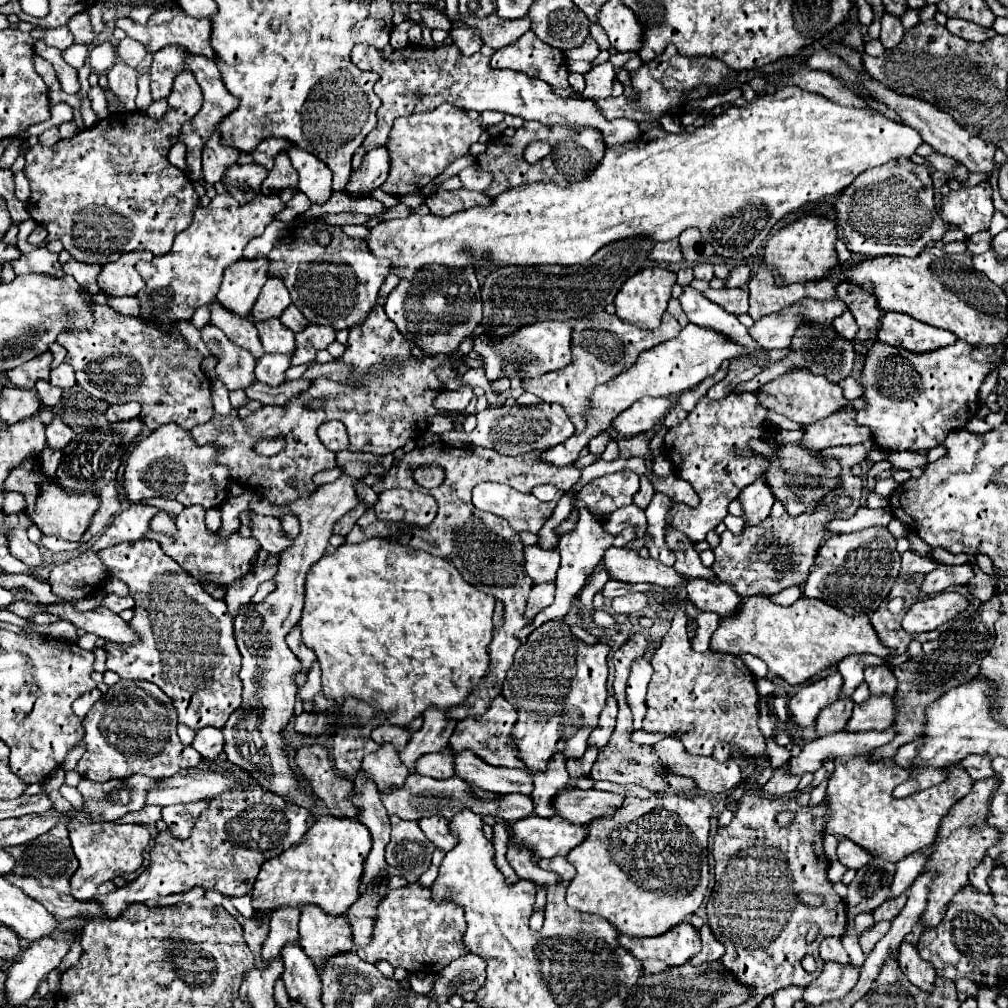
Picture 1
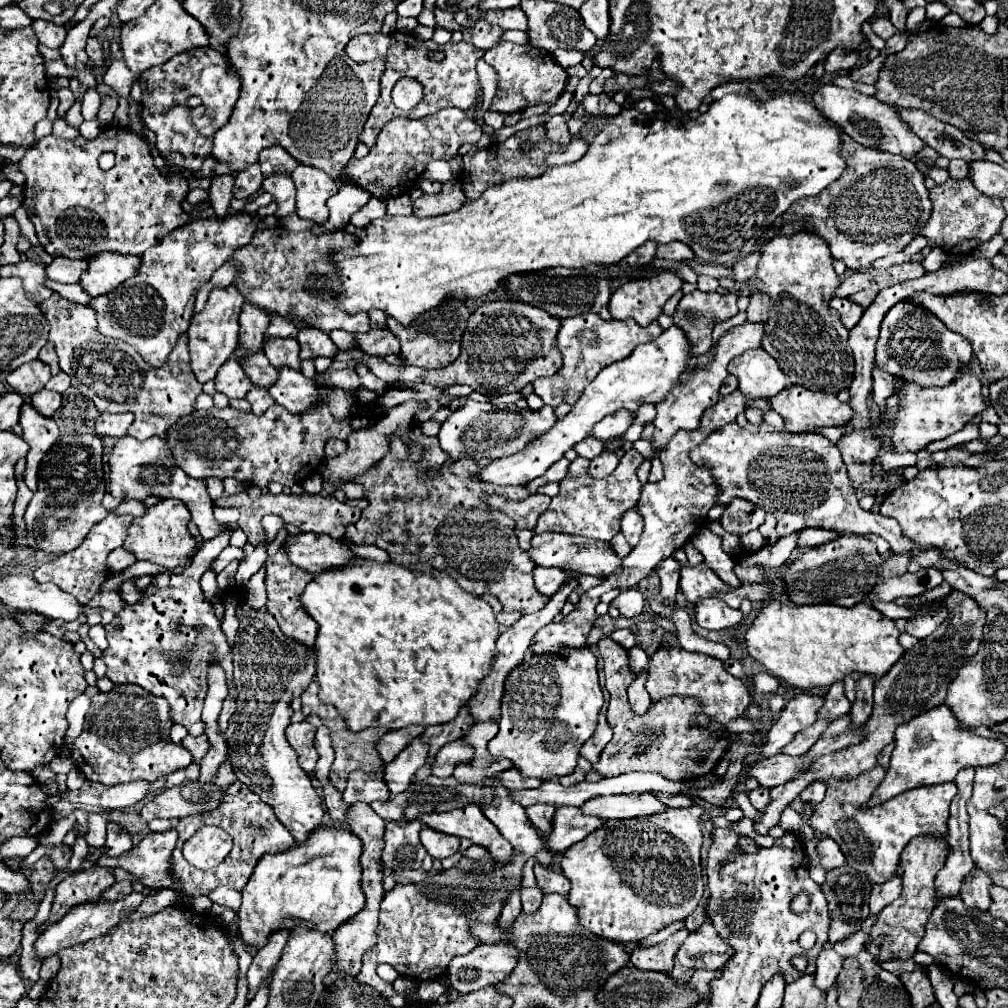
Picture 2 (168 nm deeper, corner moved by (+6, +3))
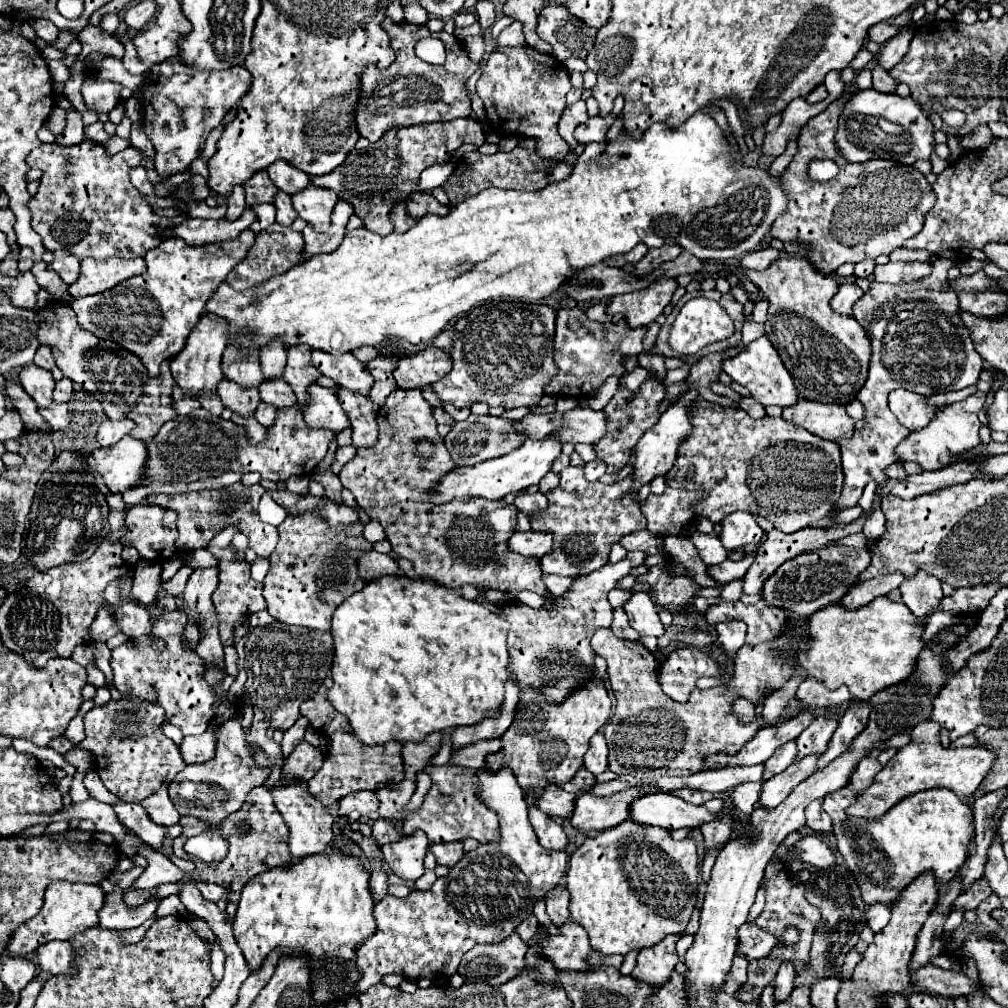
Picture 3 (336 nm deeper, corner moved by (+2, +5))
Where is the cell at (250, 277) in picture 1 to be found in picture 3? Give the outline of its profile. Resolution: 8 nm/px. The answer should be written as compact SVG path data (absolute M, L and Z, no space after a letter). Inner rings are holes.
M204 314L196 324L196 328L192 330L184 350L170 362L172 376L184 394L198 396L200 392L216 392L218 384L224 378L220 364L222 364L222 354L226 350L226 328L228 322L224 322L220 316Z

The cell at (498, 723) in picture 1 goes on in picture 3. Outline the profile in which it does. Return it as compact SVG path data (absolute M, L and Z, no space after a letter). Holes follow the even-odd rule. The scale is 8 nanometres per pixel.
M482 768L478 772L480 780L480 800L498 814L500 820L500 842L480 844L474 852L464 854L464 858L450 868L450 876L438 878L430 890L420 892L414 890L406 898L386 896L374 906L374 916L378 930L358 948L358 968L362 970L362 978L358 982L358 990L364 992L370 986L382 982L386 974L400 974L408 980L420 978L448 978L458 970L462 956L476 944L494 944L508 938L520 922L532 916L532 908L538 900L544 900L550 890L554 890L566 874L568 856L566 852L544 850L534 834L534 828L528 820L528 804L524 800L524 790L518 786L514 774L504 768L498 772L490 772Z

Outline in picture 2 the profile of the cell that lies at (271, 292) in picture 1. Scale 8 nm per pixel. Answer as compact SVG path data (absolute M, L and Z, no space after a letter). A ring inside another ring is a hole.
M250 302L244 304L240 314L240 346L236 350L236 358L240 358L248 350L262 348L262 340L268 324L270 324L270 316L268 312L264 312L264 308L254 306Z

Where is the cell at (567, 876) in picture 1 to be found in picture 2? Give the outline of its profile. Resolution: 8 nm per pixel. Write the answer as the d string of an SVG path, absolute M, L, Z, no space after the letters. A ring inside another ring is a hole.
M534 864L534 874L538 880L538 886L542 888L544 894L548 892L560 892L560 894L568 894L570 890L570 880L566 876L562 876L560 870L552 868L544 868L542 864Z

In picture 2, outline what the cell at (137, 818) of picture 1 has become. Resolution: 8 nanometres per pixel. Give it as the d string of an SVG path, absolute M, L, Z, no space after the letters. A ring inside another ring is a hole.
M226 760L226 764L220 766L214 784L202 786L198 782L188 782L182 786L168 788L166 792L154 796L154 800L148 800L142 806L140 816L148 822L154 818L174 820L174 818L196 814L196 812L206 812L220 804L222 788L232 782L236 782L236 774L232 772L230 762Z

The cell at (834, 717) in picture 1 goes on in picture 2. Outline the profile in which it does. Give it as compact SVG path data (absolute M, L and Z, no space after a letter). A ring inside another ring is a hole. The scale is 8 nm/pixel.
M816 720L810 728L798 732L794 736L794 740L782 748L782 752L790 754L790 756L798 756L798 754L808 752L808 748L812 748L812 744L816 744L816 740L822 736L824 728L828 728L828 720Z

